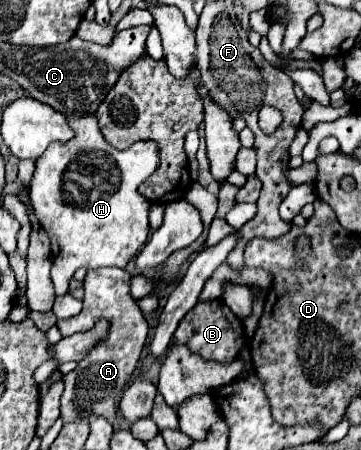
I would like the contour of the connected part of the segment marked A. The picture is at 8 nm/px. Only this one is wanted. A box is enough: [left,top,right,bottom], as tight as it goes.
[56,268,148,424]

